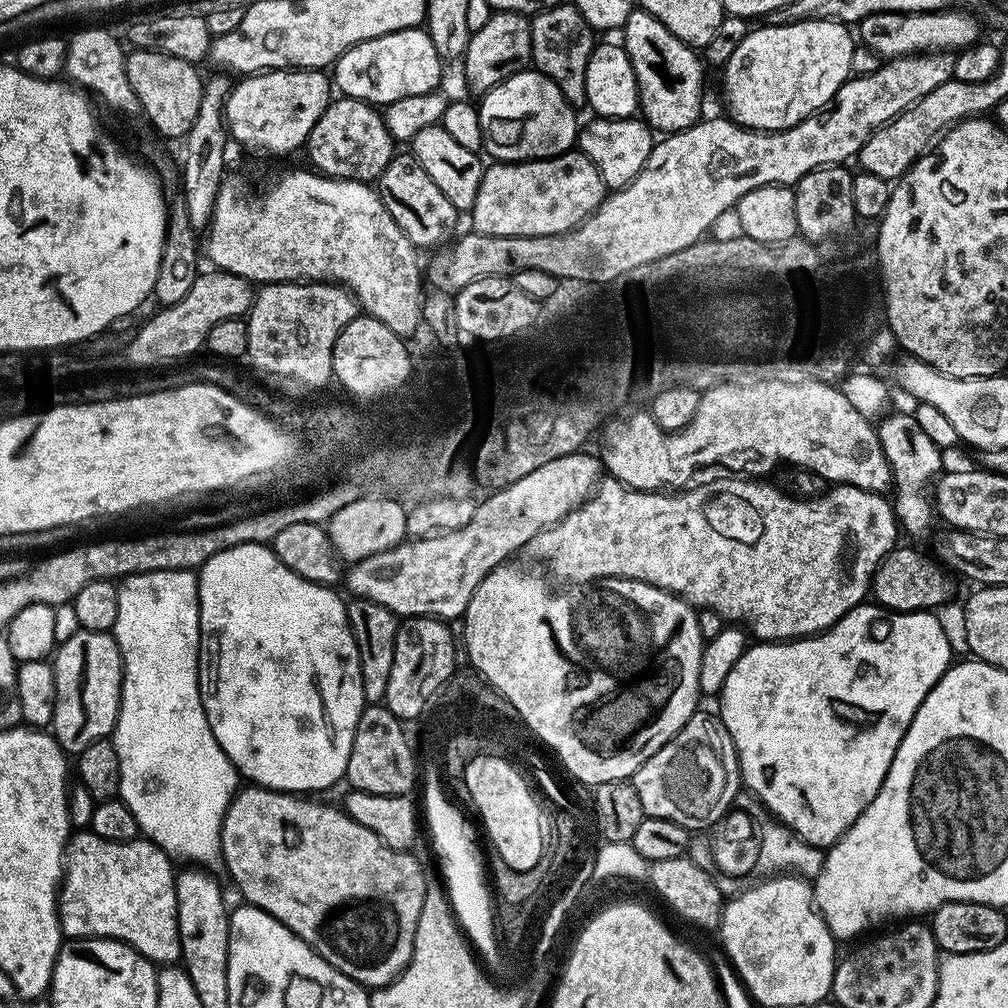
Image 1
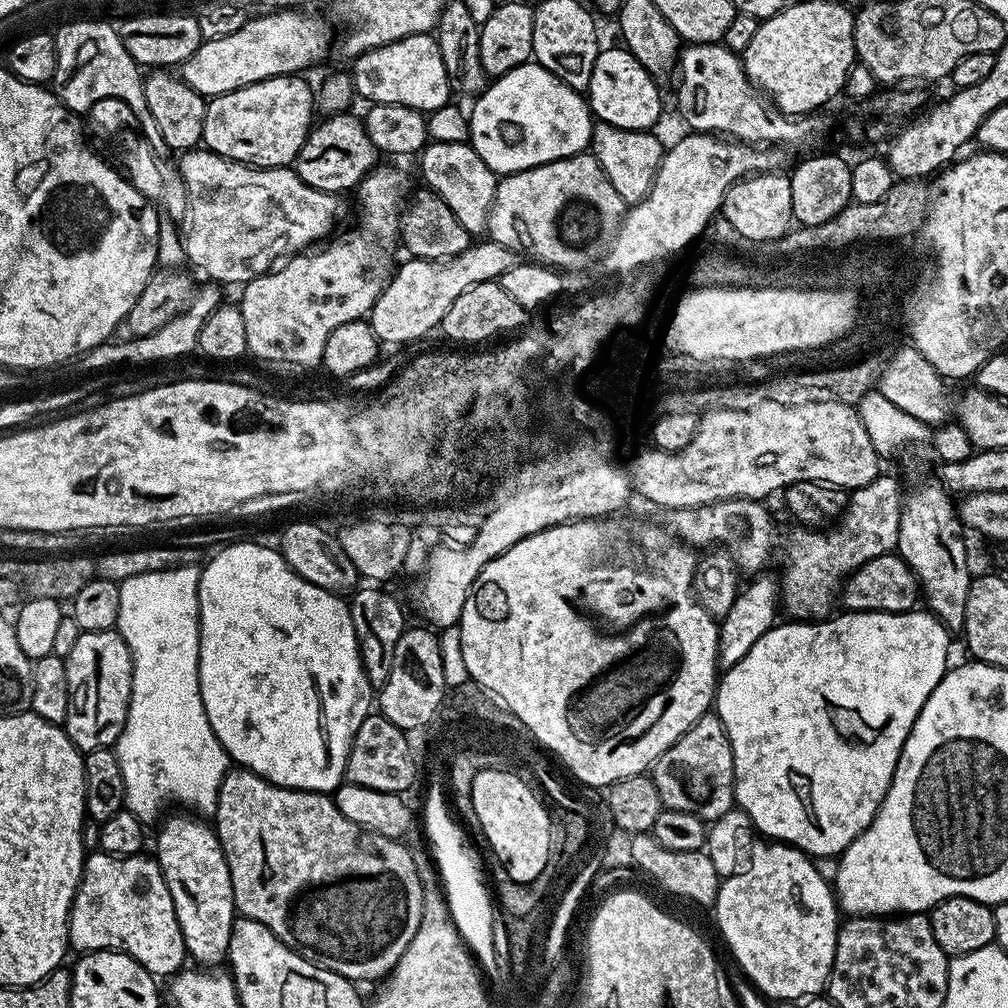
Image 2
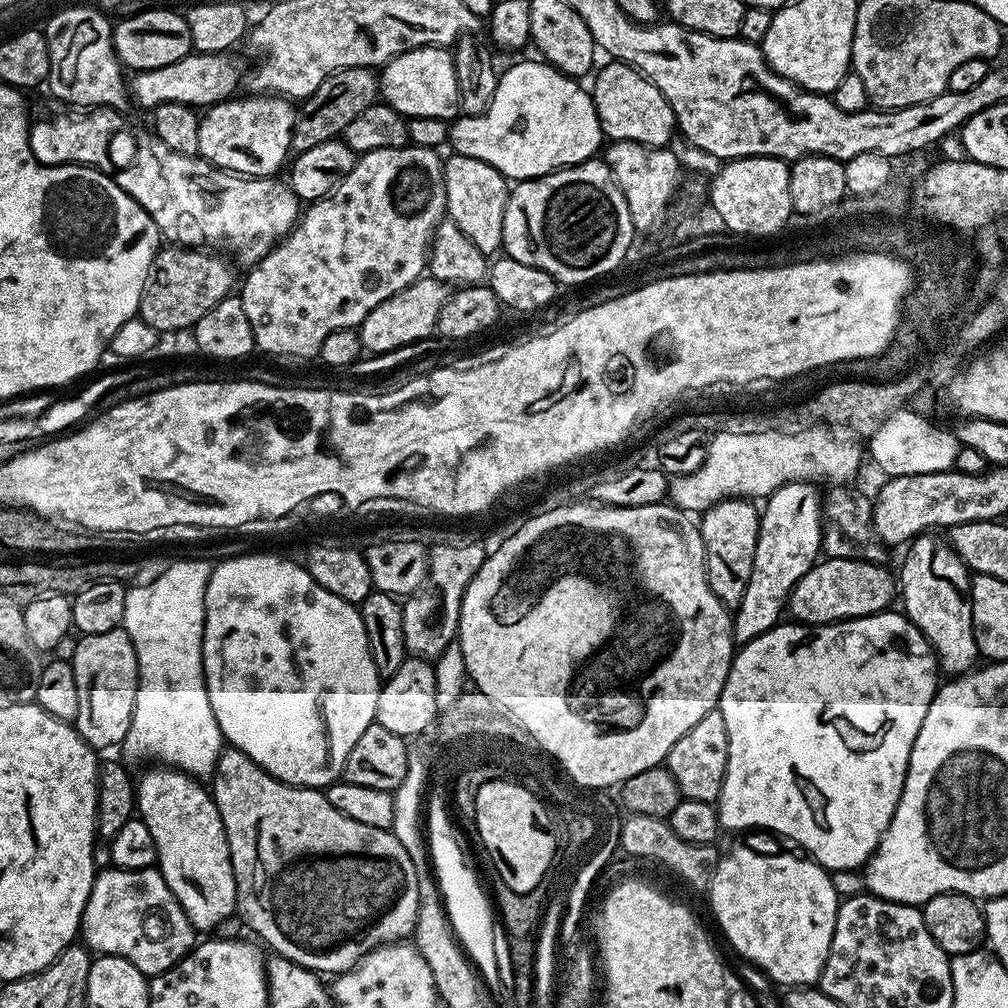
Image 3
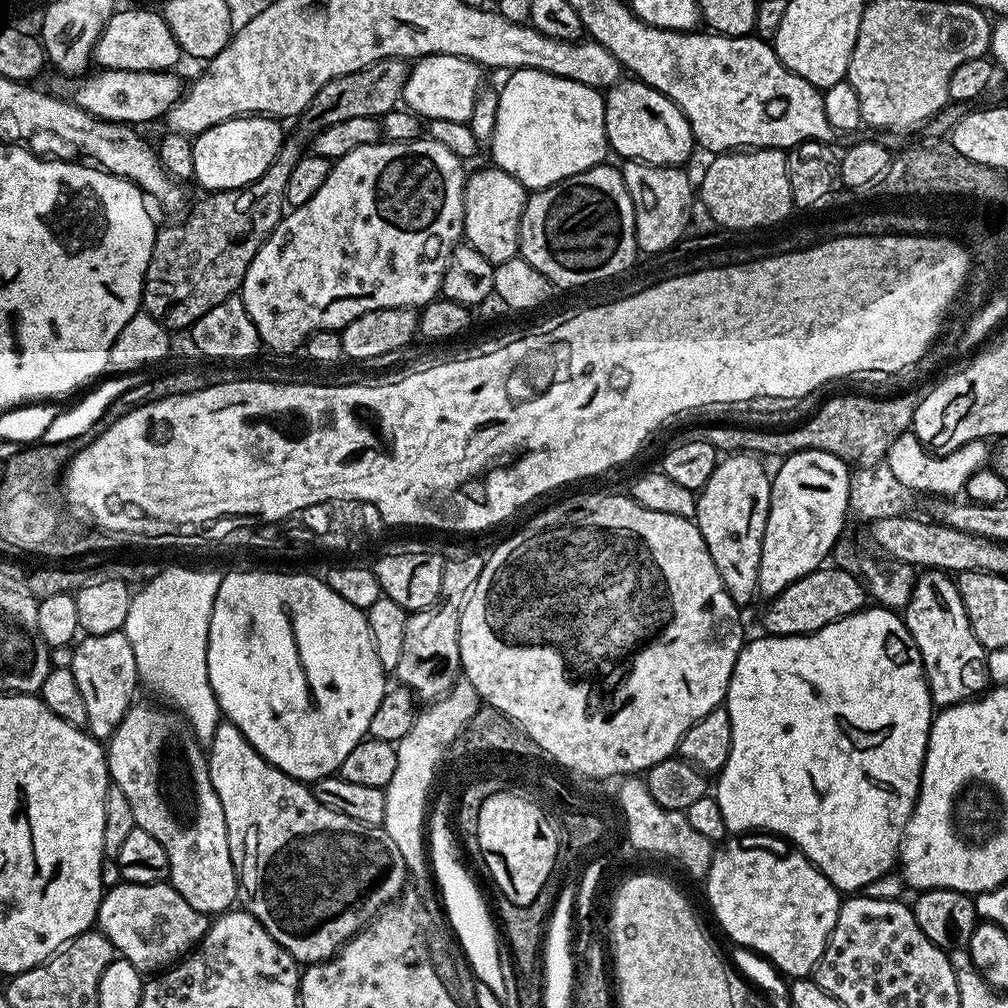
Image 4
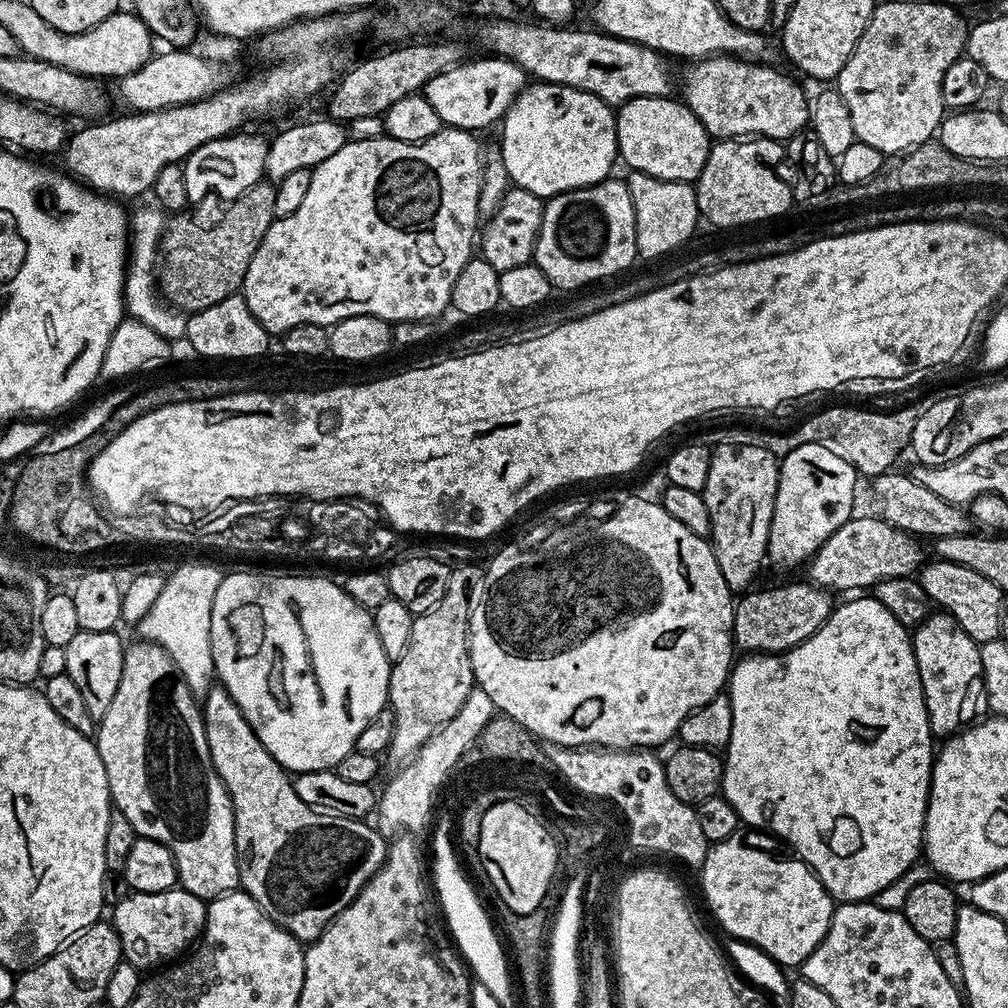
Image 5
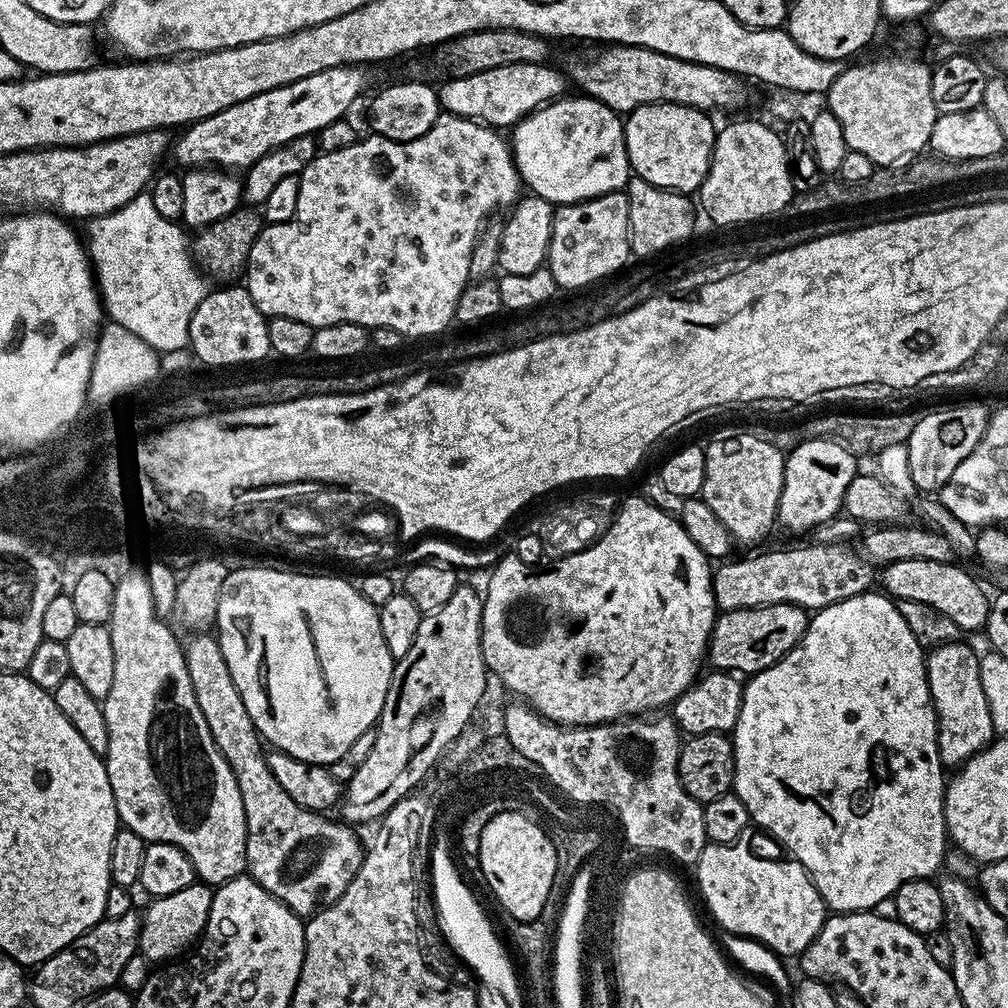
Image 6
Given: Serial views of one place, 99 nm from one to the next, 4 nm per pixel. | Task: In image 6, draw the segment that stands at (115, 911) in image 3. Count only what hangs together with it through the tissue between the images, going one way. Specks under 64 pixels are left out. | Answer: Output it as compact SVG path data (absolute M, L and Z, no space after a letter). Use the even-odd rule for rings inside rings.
M197 882L186 886L186 890L178 890L178 894L155 897L149 903L152 905L142 912L139 955L145 956L149 962L172 962L187 953L204 934L212 905L212 893L213 889L209 885Z

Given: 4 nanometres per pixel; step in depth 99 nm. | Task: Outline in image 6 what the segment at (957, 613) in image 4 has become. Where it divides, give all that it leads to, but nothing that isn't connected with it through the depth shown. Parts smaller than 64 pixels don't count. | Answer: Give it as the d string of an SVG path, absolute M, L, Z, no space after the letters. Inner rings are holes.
M960 643L940 644L927 653L924 661L930 698L936 711L938 754L948 770L959 768L994 739L990 706L979 677L980 656L970 645Z

